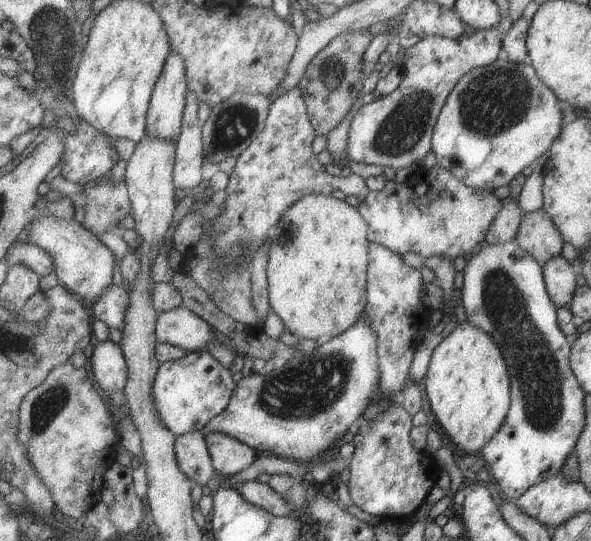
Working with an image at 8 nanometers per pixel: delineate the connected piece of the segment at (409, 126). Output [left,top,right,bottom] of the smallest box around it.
[346,23,504,170]

